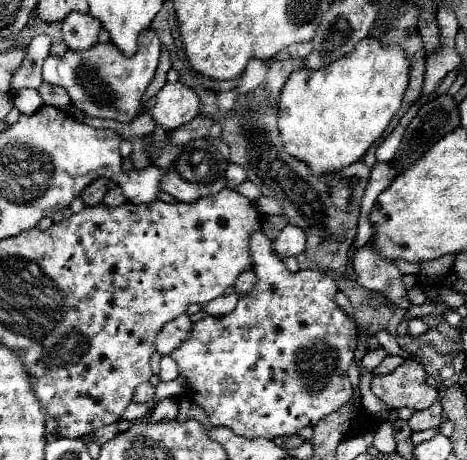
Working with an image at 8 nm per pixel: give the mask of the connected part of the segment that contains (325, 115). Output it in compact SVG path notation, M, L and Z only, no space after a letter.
M373 36L363 38L363 42L359 42L359 46L351 54L347 54L347 58L341 58L339 62L333 62L323 70L311 72L301 68L293 72L279 98L279 132L285 152L305 162L315 176L327 176L347 168L383 136L385 128L401 108L407 84L409 62L403 50L399 46L383 46L383 42Z

